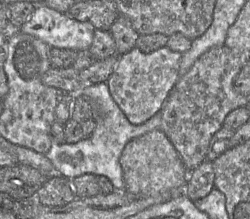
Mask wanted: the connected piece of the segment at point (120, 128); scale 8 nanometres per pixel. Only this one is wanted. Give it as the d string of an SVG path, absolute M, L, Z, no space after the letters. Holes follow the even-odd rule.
M99 82L86 86L75 95L86 96L97 105L99 116L96 128L88 138L80 140L77 143L52 143L50 150L45 156L52 162L61 176L65 178L73 180L83 174L106 176L112 182L115 190L125 190L125 183L120 165L120 155L122 150L130 140L152 130L161 130L162 117L160 110L143 124L134 125L129 122L125 114L114 101L106 82ZM76 153L82 154L82 161L78 165L72 165L61 160L62 154L73 156Z

